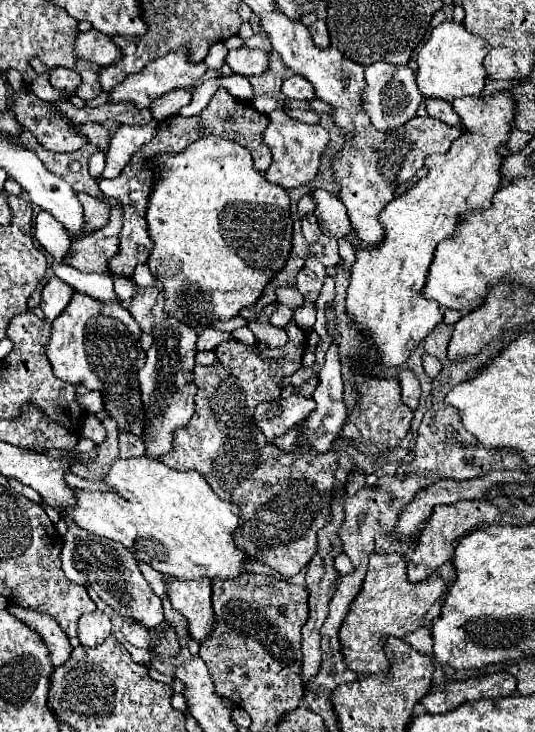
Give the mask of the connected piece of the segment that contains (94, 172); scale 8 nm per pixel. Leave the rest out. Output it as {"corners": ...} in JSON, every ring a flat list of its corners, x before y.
{"corners":[[94,153,92,157,90,157,90,175,96,179,96,181,100,181,102,177,102,171,104,171,104,153]]}

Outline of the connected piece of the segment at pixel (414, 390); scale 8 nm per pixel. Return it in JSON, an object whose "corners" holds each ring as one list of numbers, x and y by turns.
{"corners":[[402,369,398,379,400,379,400,385,402,385,402,401,414,411,418,407,418,399,420,399,418,375,412,369]]}

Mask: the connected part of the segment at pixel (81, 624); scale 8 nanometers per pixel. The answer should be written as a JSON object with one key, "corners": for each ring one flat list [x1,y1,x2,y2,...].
{"corners":[[102,611,86,613,78,621,78,639,86,647,102,645,110,633,112,633,112,623]]}

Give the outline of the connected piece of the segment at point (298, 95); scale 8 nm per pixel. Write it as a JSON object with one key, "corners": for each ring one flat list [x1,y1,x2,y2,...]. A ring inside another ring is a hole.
{"corners":[[292,75,284,81,282,85,282,95,286,99,300,99,300,101,312,101,314,99,314,89,312,83,306,81,300,75]]}

